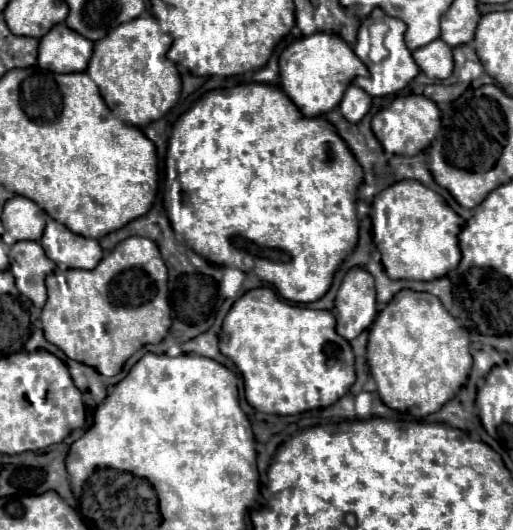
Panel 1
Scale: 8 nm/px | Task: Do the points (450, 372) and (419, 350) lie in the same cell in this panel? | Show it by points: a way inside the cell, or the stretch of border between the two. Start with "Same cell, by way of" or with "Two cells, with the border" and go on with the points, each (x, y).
Same cell, by way of (438, 358)

